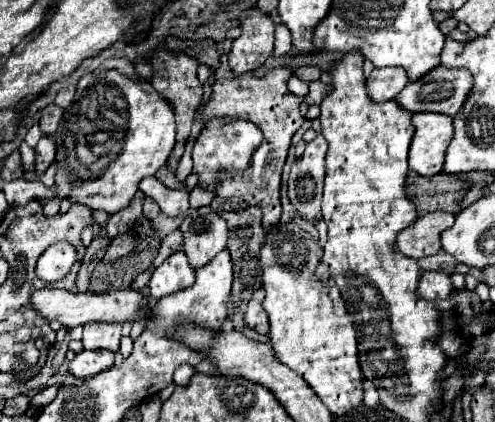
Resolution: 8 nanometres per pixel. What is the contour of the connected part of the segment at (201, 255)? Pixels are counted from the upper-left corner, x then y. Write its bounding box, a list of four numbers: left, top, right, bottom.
[179,207,227,269]

